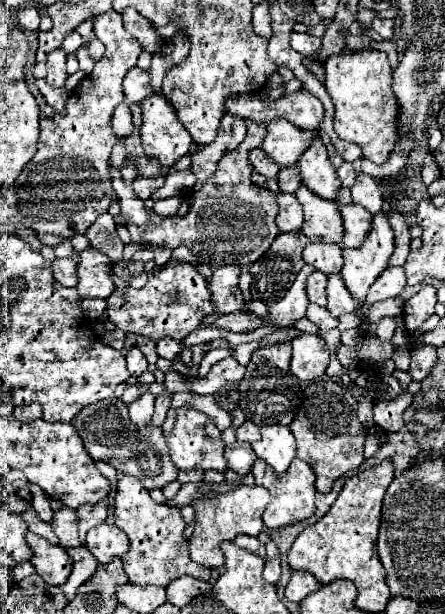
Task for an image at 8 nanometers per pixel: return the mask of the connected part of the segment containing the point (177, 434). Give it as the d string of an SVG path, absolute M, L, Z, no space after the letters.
M180 407L180 409L168 409L168 417L162 425L164 437L170 447L172 463L178 469L190 471L190 469L202 469L202 471L226 471L226 459L224 459L224 443L220 439L222 431L214 425L214 421L192 409L192 407Z

